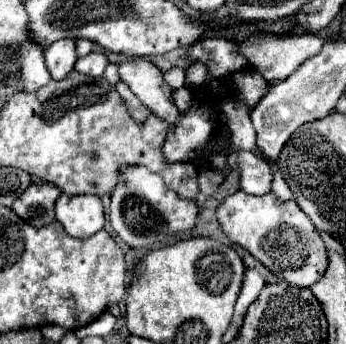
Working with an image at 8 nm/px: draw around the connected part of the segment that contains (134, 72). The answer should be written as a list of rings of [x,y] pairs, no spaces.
[[[134,57],[126,63],[118,63],[118,75],[156,117],[168,123],[178,119],[178,109],[172,99],[174,89],[166,85],[162,71],[156,65],[143,57]]]

